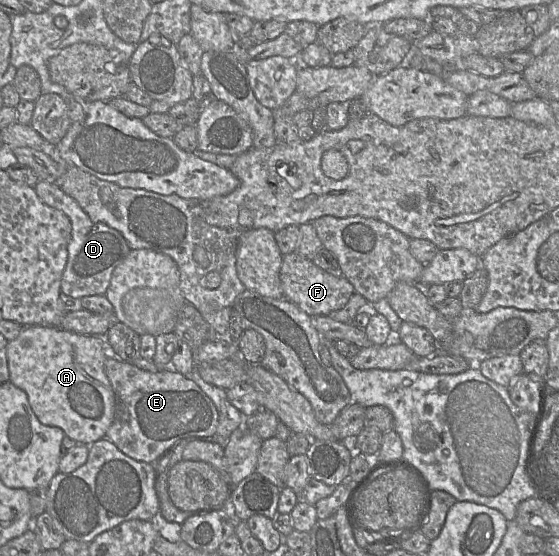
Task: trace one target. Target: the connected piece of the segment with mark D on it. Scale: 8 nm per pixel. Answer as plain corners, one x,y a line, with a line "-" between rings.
39,180
34,189
43,203
62,211
71,222
71,239
61,279
61,292
78,299
91,295
105,295
113,270
131,250
122,234
104,223
92,222
79,204
55,183

